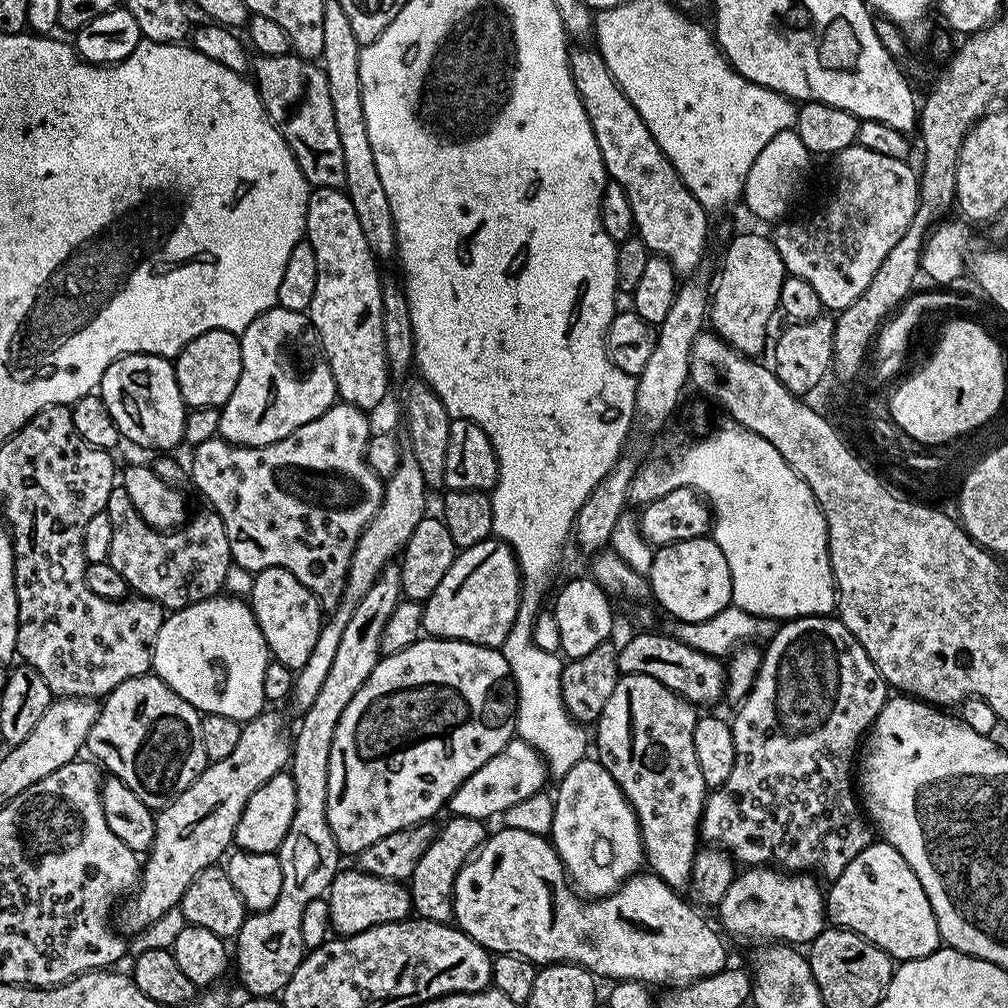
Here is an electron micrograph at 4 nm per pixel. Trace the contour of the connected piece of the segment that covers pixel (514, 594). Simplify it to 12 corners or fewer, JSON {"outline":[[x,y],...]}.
{"outline":[[499,538],[457,551],[424,632],[500,648],[520,609]]}

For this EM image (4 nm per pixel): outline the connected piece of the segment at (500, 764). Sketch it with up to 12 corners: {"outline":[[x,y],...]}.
{"outline":[[514,738],[448,799],[488,822],[545,791],[538,750]]}

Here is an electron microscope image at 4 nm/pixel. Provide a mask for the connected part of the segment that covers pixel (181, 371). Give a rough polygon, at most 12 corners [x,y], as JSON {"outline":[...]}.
{"outline":[[210,330],[175,357],[189,409],[221,409],[242,374],[239,335]]}

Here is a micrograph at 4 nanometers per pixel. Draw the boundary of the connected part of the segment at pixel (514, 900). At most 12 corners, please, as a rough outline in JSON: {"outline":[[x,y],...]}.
{"outline":[[501,827],[452,887],[489,953],[608,982],[725,971],[720,936],[637,874],[585,898],[548,836]]}

